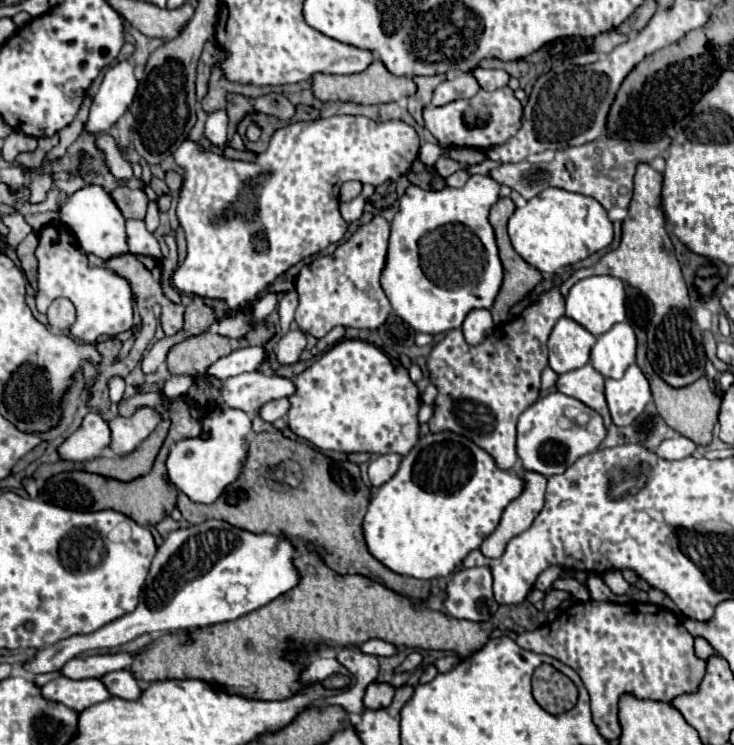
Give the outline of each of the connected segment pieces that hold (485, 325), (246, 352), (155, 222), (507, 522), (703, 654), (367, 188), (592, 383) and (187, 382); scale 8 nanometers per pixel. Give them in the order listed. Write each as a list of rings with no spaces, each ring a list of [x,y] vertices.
[[[477,308],[477,310],[471,310],[463,322],[463,334],[465,334],[465,340],[471,344],[471,346],[477,346],[479,342],[483,342],[491,332],[493,332],[495,324],[493,324],[493,318],[491,318],[491,312],[485,310],[485,308]]]
[[[251,346],[251,348],[241,348],[231,352],[225,358],[219,358],[211,368],[209,374],[225,380],[229,376],[237,376],[243,372],[255,372],[265,360],[269,360],[269,356],[265,354],[265,348],[261,346]]]
[[[149,202],[147,206],[147,216],[145,216],[145,224],[147,224],[147,229],[150,232],[154,232],[159,226],[159,216],[157,216],[157,204]]]
[[[523,472],[521,474],[525,486],[523,492],[509,502],[509,506],[505,508],[499,526],[495,528],[493,534],[489,534],[483,544],[481,544],[481,552],[489,558],[497,558],[503,554],[505,544],[521,534],[523,530],[527,530],[533,522],[533,518],[539,514],[539,510],[543,508],[543,496],[545,496],[545,486],[547,486],[547,478],[543,478],[537,472]]]
[[[697,638],[695,640],[695,656],[701,660],[707,660],[709,656],[715,656],[715,652],[711,650],[709,642],[705,642],[705,638]]]
[[[365,184],[361,194],[357,198],[353,198],[351,202],[347,204],[341,204],[341,216],[345,218],[345,222],[355,222],[361,218],[363,214],[363,208],[367,204],[367,200],[373,196],[373,186],[371,184]]]
[[[585,364],[583,368],[561,374],[557,380],[557,390],[593,408],[597,414],[601,414],[605,426],[609,426],[611,418],[603,394],[603,380],[605,378],[591,364]]]
[[[173,376],[169,382],[165,382],[165,386],[161,390],[167,398],[173,400],[173,398],[185,396],[191,390],[191,384],[193,384],[191,376]]]

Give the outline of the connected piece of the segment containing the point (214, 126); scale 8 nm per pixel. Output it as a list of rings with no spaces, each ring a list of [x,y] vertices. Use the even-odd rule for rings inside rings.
[[[217,110],[213,114],[209,114],[207,124],[205,124],[205,134],[211,140],[211,144],[215,146],[223,146],[227,140],[227,124],[229,124],[229,116],[225,110]]]

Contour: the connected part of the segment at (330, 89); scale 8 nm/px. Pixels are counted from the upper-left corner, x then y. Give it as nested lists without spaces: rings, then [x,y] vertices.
[[[375,58],[371,62],[371,66],[361,72],[361,74],[353,74],[353,76],[335,76],[335,74],[315,74],[311,78],[311,92],[317,100],[341,100],[341,102],[355,102],[355,104],[383,104],[383,102],[395,102],[401,96],[411,96],[415,94],[415,82],[411,78],[397,78],[393,74],[389,74],[389,70],[383,66],[383,62],[379,58]]]

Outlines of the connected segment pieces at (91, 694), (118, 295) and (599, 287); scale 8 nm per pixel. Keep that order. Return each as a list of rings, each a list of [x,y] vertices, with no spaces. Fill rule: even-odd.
[[[59,676],[41,688],[41,696],[45,700],[61,702],[75,712],[81,712],[97,702],[107,700],[111,694],[105,690],[103,682],[97,678],[69,680],[65,676]]]
[[[47,224],[39,232],[35,252],[39,262],[37,310],[45,314],[55,298],[69,298],[77,310],[77,322],[69,330],[83,342],[97,342],[99,336],[117,336],[129,330],[133,326],[133,294],[129,284],[113,270],[89,266],[87,254],[75,244],[75,236],[61,224]]]
[[[589,276],[579,280],[565,298],[565,316],[581,324],[593,336],[607,332],[613,324],[625,320],[625,286],[613,276]]]

